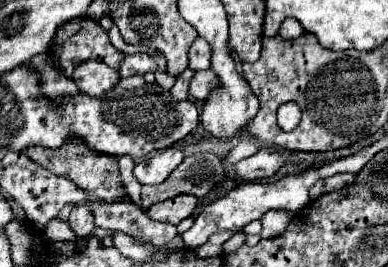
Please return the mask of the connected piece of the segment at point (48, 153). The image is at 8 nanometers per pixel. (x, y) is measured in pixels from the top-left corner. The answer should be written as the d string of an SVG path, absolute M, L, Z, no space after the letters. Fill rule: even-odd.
M68 139L66 145L62 145L58 151L46 149L46 147L32 147L26 151L26 155L30 159L34 159L38 165L46 167L50 173L70 179L78 189L90 191L88 195L92 201L118 203L118 201L128 199L128 193L126 193L122 179L120 179L118 161L110 155L94 155L94 151L90 151L84 143L78 143L78 139ZM92 191L96 191L96 193L92 193Z

